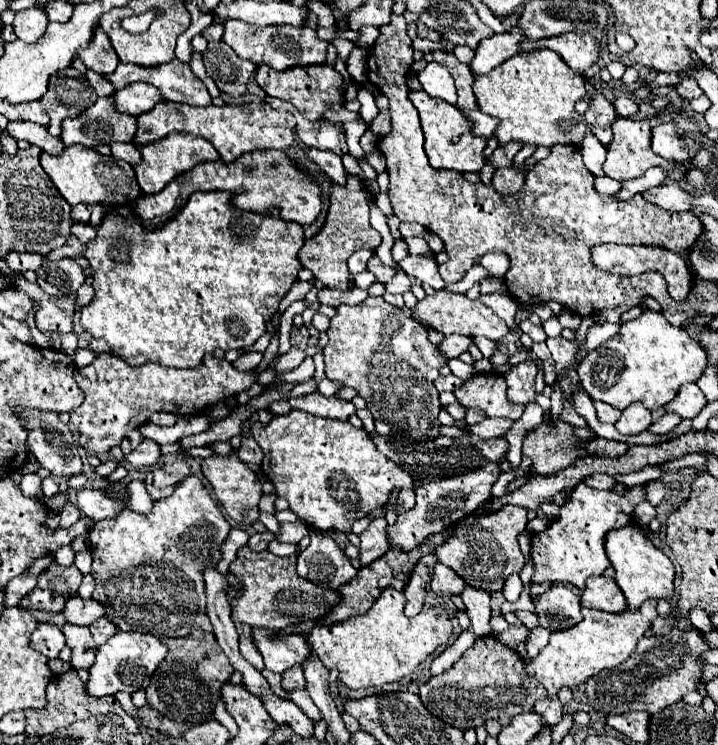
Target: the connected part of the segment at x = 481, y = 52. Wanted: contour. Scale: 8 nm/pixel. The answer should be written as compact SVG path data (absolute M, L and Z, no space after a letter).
M517 26L511 32L495 34L491 38L485 38L483 42L479 42L479 46L475 50L475 56L473 56L471 64L469 64L471 72L475 76L489 74L501 62L505 62L507 58L511 58L511 56L515 56L519 52L517 44L521 40L523 40L523 32Z

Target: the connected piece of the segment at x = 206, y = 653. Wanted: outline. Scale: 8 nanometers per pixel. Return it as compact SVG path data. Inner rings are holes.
M195 628L189 636L183 638L165 638L169 648L167 658L151 676L151 684L145 688L147 704L159 710L161 716L181 724L181 728L189 728L213 718L215 704L219 700L219 690L225 682L229 682L233 674L233 666L225 652L219 648L215 636L201 628Z

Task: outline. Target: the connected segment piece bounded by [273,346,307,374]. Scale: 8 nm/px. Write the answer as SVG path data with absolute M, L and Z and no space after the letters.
M291 348L287 354L283 354L283 356L279 356L277 358L277 362L275 362L275 366L273 366L273 370L275 370L275 374L283 374L283 372L289 372L289 370L293 370L293 368L297 368L303 360L305 360L305 352L303 350L299 350L299 348Z

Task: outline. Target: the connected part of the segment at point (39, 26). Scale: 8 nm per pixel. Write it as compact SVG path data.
M31 8L31 10L21 10L15 14L13 30L19 40L23 42L37 42L43 36L43 30L47 28L49 20L43 10Z

